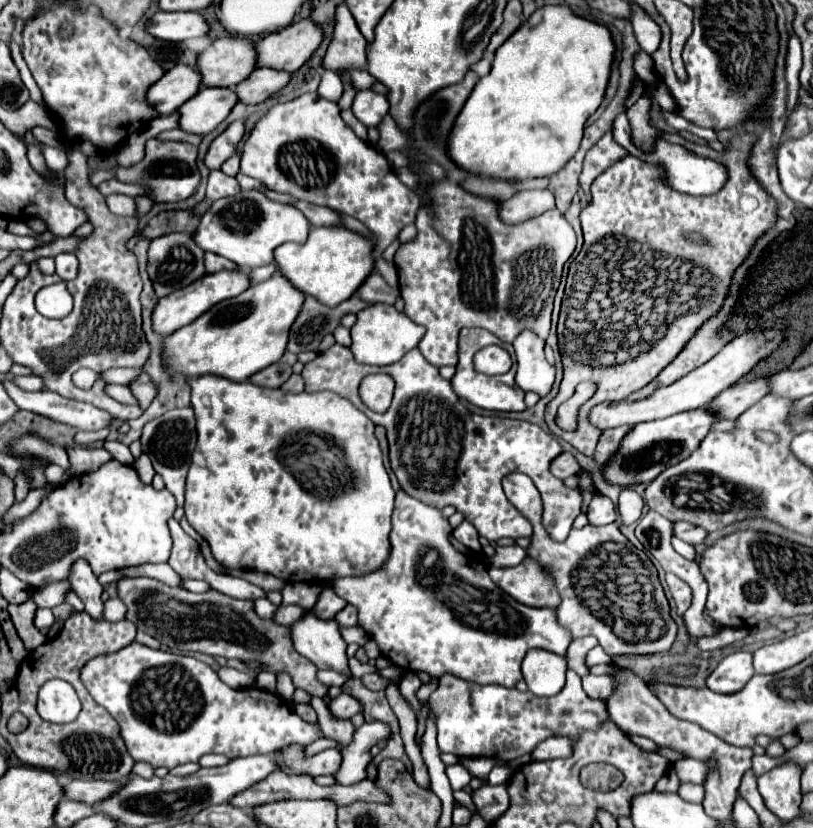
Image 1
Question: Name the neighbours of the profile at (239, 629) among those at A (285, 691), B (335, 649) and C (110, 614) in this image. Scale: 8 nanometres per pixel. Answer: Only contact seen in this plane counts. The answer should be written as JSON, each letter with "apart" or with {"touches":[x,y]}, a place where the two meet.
{"A":{"touches":[289,678]},"B":{"touches":[299,651]},"C":{"touches":[124,605]}}

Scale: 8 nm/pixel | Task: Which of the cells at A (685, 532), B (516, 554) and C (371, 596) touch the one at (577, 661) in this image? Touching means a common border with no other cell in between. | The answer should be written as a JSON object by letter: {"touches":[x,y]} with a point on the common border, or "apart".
{"A":"apart","B":"apart","C":{"touches":[567,647]}}

